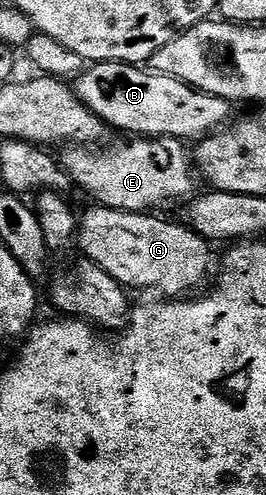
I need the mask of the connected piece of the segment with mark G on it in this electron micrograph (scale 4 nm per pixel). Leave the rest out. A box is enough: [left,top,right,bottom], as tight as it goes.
[77,208,212,295]

